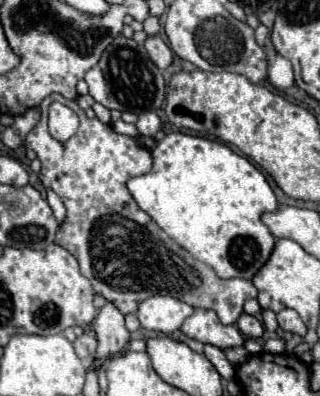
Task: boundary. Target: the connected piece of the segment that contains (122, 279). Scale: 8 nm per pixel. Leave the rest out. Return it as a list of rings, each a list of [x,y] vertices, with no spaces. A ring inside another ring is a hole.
[[[49,95],[39,105],[39,109],[41,109],[41,119],[33,127],[33,131],[27,135],[25,147],[33,149],[41,161],[39,179],[45,185],[45,189],[53,189],[61,197],[61,201],[67,209],[67,219],[65,219],[63,227],[57,231],[55,241],[61,247],[65,247],[79,261],[81,273],[91,281],[95,293],[113,301],[123,315],[135,313],[137,303],[149,299],[151,295],[171,295],[175,299],[189,303],[191,307],[213,309],[217,313],[217,317],[221,319],[221,323],[233,325],[243,313],[243,303],[247,299],[257,297],[255,285],[251,281],[239,279],[239,277],[233,277],[233,279],[217,277],[217,273],[209,265],[205,265],[199,259],[195,259],[193,255],[189,255],[163,229],[159,229],[155,225],[155,221],[137,207],[137,203],[133,201],[133,197],[129,195],[129,191],[125,187],[127,179],[151,171],[151,165],[153,165],[151,151],[139,139],[115,133],[111,125],[101,123],[97,117],[87,119],[85,111],[75,101],[69,101],[61,95]],[[53,101],[67,105],[69,109],[73,109],[79,115],[79,129],[65,143],[55,141],[47,131],[47,109]]]

